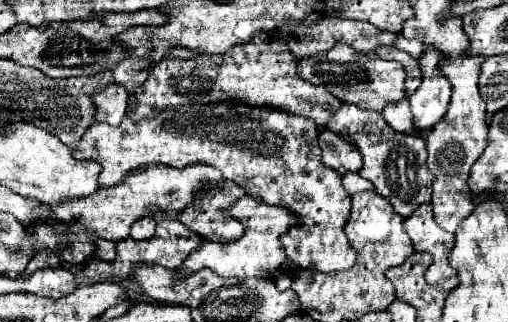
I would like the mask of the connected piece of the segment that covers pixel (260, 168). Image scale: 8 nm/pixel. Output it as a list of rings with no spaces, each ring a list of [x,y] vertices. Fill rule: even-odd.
[[[231,102],[195,104],[185,110],[165,110],[137,124],[125,116],[117,128],[93,122],[73,146],[73,156],[101,164],[99,188],[119,184],[129,172],[145,168],[145,164],[185,168],[201,162],[213,166],[221,170],[225,180],[233,180],[249,196],[283,206],[295,214],[297,222],[281,236],[281,244],[287,260],[297,268],[337,272],[353,268],[357,260],[357,252],[345,238],[351,196],[343,188],[341,176],[323,164],[317,128],[309,118]]]

